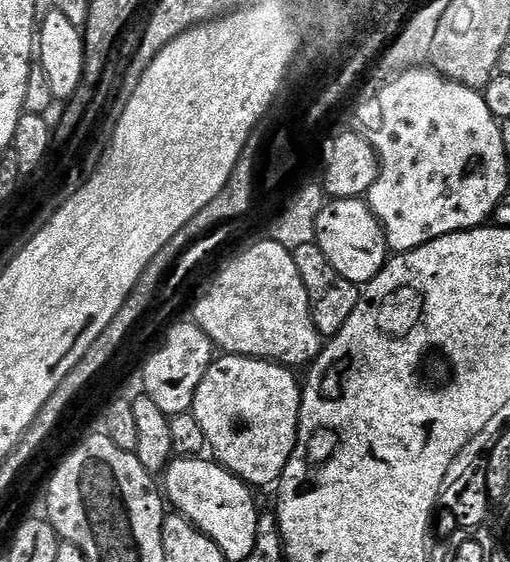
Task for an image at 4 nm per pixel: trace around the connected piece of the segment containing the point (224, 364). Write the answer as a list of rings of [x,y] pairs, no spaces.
[[[225,353],[214,358],[195,391],[191,412],[203,429],[206,448],[213,450],[211,455],[216,462],[250,488],[276,484],[287,461],[291,461],[303,390],[293,375],[296,374],[284,363]]]

